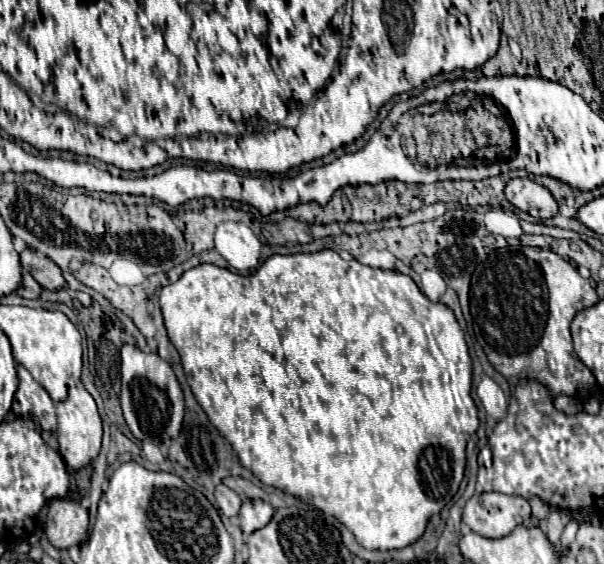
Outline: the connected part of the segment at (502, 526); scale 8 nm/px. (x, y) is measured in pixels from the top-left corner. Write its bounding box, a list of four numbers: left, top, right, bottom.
[462,492,530,538]

